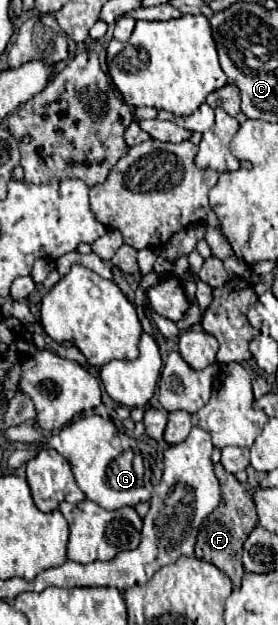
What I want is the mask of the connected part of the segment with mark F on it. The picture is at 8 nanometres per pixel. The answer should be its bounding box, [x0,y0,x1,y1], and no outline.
[195,464,257,588]

